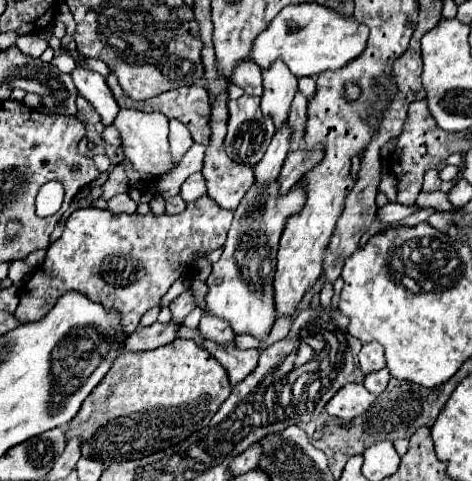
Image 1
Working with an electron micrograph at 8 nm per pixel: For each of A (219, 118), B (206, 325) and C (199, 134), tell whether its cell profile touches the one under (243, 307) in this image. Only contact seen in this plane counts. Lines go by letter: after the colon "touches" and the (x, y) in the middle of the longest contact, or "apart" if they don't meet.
A: touches (243, 196)
B: touches (224, 320)
C: apart

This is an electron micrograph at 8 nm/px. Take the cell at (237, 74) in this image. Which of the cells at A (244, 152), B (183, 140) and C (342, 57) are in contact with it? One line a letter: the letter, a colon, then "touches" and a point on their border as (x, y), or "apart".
A: touches (252, 95)
B: apart
C: touches (255, 63)

